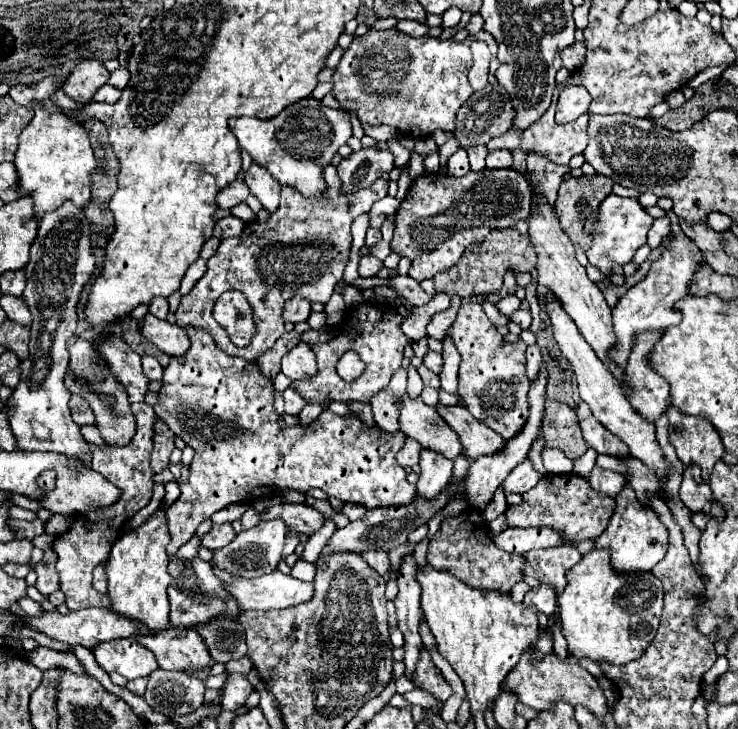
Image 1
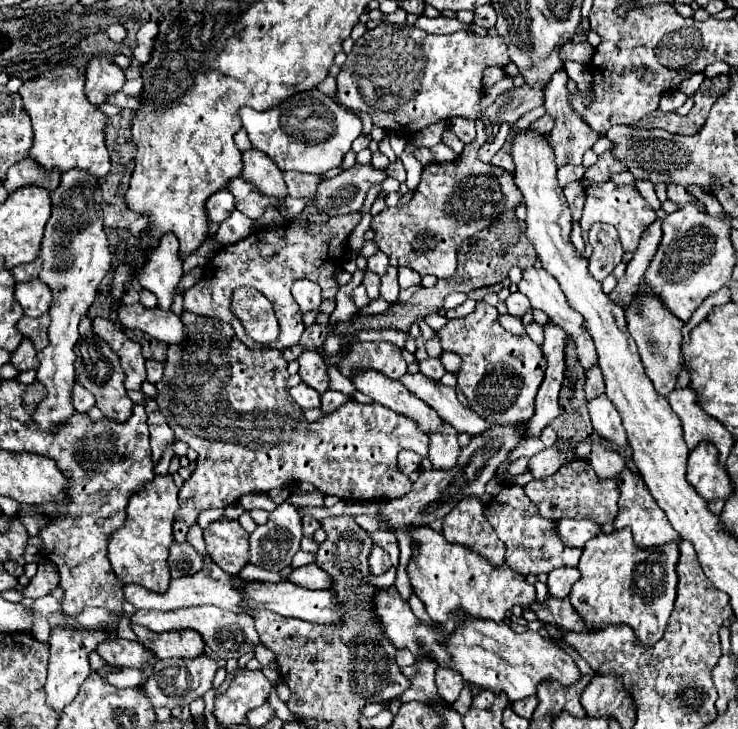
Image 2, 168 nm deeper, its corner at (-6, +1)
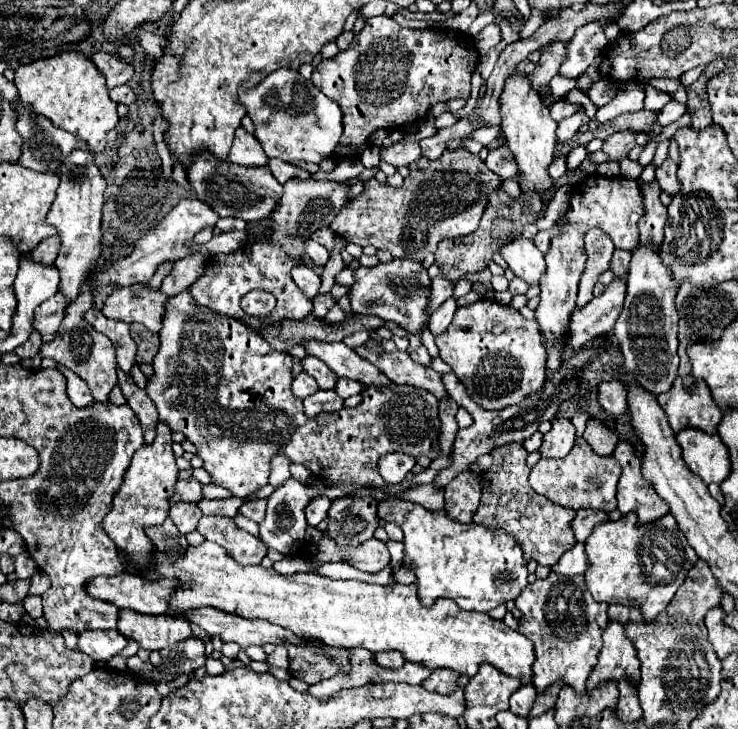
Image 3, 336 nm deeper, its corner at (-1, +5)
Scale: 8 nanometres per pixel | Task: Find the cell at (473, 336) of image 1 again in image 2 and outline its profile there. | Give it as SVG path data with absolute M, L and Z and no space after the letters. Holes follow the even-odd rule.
M478 302L476 310L464 318L448 320L438 332L442 348L462 358L458 370L458 388L470 402L470 408L488 424L526 424L534 414L534 398L546 370L546 358L528 334L510 334L498 322L498 310Z

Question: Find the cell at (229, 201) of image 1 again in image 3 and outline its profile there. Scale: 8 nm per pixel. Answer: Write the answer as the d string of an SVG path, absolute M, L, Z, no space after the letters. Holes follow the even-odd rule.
M183 198L177 206L173 206L173 210L151 230L147 230L139 242L135 244L135 250L117 260L113 266L105 268L105 270L97 270L93 274L93 280L91 282L97 282L97 284L119 284L119 286L131 286L131 284L147 284L151 280L151 276L157 272L159 264L163 262L177 262L185 256L191 254L191 248L185 248L185 242L193 240L193 236L203 230L203 228L209 228L209 226L215 226L219 220L217 212L205 204L203 200L199 198Z

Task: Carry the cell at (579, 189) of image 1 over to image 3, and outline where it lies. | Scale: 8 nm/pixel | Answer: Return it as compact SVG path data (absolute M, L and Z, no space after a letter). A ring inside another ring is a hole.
M617 132L613 136L607 136L603 142L603 152L609 156L609 160L621 162L629 156L629 150L635 146L635 134L633 132Z

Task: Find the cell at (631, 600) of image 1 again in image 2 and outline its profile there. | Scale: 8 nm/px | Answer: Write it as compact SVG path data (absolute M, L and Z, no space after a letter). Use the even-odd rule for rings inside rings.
M630 528L598 534L584 546L578 564L582 580L572 586L568 598L584 618L586 626L602 630L610 624L626 624L636 632L638 642L652 646L662 638L674 608L678 584L676 564L678 540L664 544L662 548L638 548L632 540Z

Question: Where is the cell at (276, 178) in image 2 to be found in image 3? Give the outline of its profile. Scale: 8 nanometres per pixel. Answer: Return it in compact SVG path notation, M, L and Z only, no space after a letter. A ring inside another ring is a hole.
M237 128L233 148L227 156L231 164L241 164L241 166L267 166L269 158L265 156L261 144L253 134L249 134L245 128Z

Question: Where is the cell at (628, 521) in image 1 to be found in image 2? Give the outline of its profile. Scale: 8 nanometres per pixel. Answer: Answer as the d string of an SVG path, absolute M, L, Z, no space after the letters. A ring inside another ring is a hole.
M624 468L618 476L618 486L620 486L620 512L614 520L614 526L620 530L624 526L632 528L632 534L634 534L634 542L642 548L648 548L648 546L658 546L658 544L666 544L670 540L676 540L678 538L678 532L674 532L672 524L668 522L664 510L656 504L656 500L652 498L652 494L648 492L644 480L640 474L632 472L630 468Z

